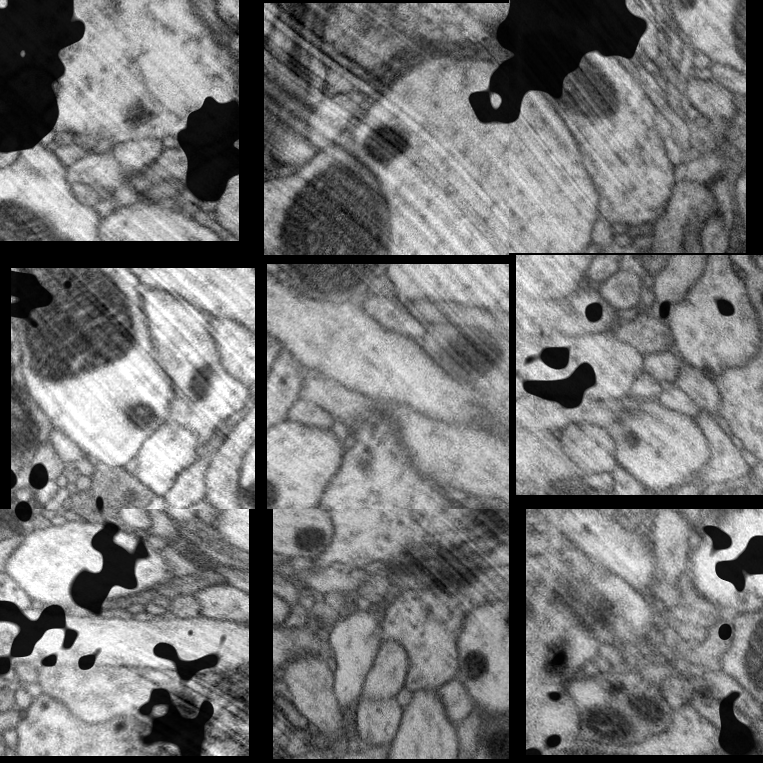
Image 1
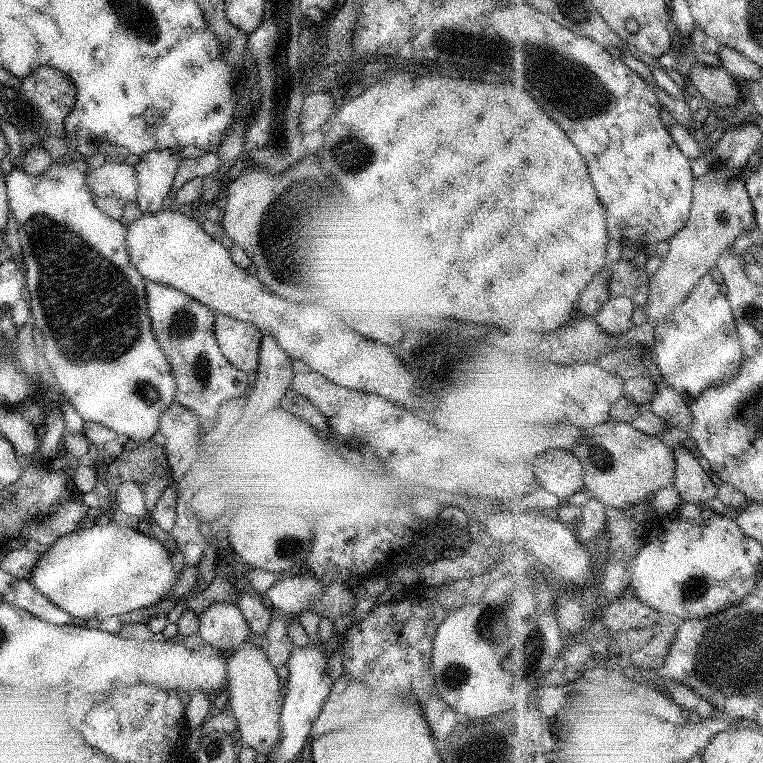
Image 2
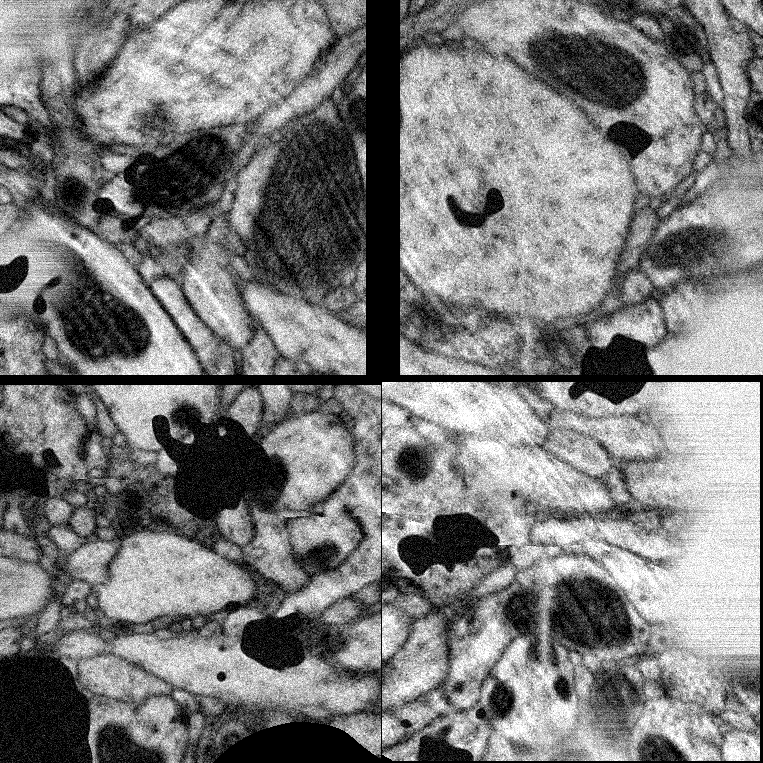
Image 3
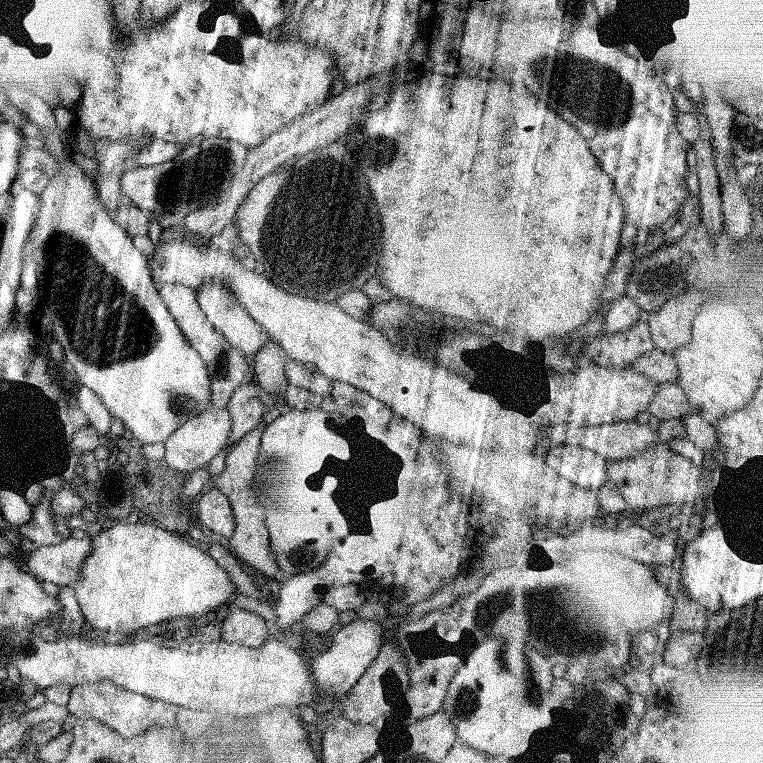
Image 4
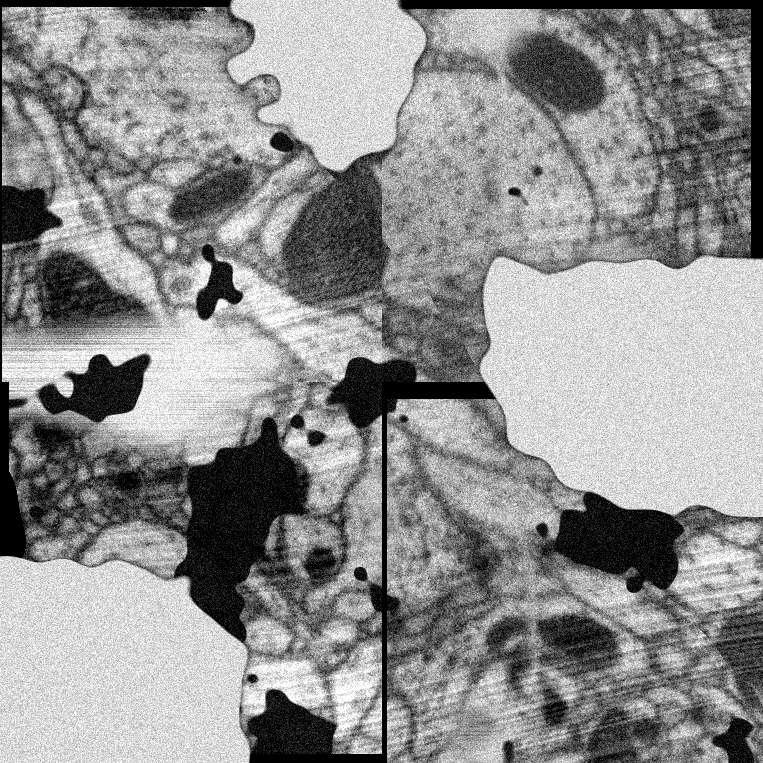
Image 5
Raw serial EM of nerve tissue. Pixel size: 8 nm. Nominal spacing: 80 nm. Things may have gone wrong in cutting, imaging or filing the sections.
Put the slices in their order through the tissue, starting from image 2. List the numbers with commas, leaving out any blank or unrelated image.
2, 1, 5, 4, 3

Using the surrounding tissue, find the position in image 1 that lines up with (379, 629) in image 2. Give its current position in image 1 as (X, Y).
(404, 608)

